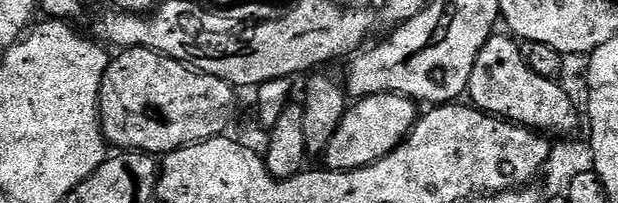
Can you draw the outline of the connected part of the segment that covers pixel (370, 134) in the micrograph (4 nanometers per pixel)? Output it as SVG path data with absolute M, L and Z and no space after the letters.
M369 95L366 99L357 100L353 105L347 106L336 133L332 133L332 141L328 141L324 152L325 166L331 171L355 171L372 165L377 159L396 150L410 136L410 131L419 118L419 104L406 95Z

